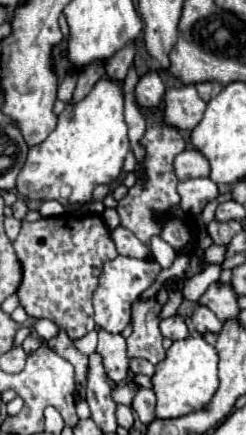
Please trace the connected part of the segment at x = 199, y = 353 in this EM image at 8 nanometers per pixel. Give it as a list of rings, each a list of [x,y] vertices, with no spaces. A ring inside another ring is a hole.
[[[189,336],[173,342],[173,346],[165,352],[165,358],[155,366],[155,374],[151,376],[153,392],[157,396],[155,418],[179,418],[197,408],[203,408],[219,386],[217,362],[219,356],[215,348],[207,344],[203,336]]]

